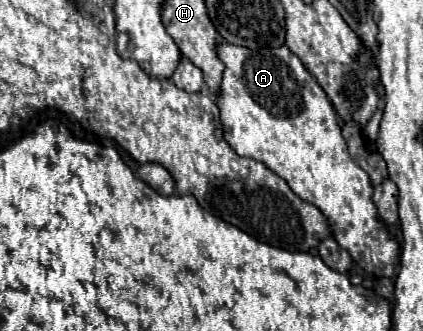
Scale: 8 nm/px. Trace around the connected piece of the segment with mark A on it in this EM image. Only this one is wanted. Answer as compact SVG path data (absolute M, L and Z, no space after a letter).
M219 41L217 55L225 65L217 95L219 119L225 141L237 151L237 155L261 161L273 173L283 177L303 201L319 207L331 225L335 241L351 253L357 265L361 265L371 275L393 277L399 245L389 235L389 229L379 221L377 207L371 201L373 187L369 183L367 173L353 163L347 151L333 105L329 103L325 91L319 87L313 75L307 71L307 67L301 63L301 59L293 55L287 47L253 51L243 49L239 45L231 45L227 41Z

